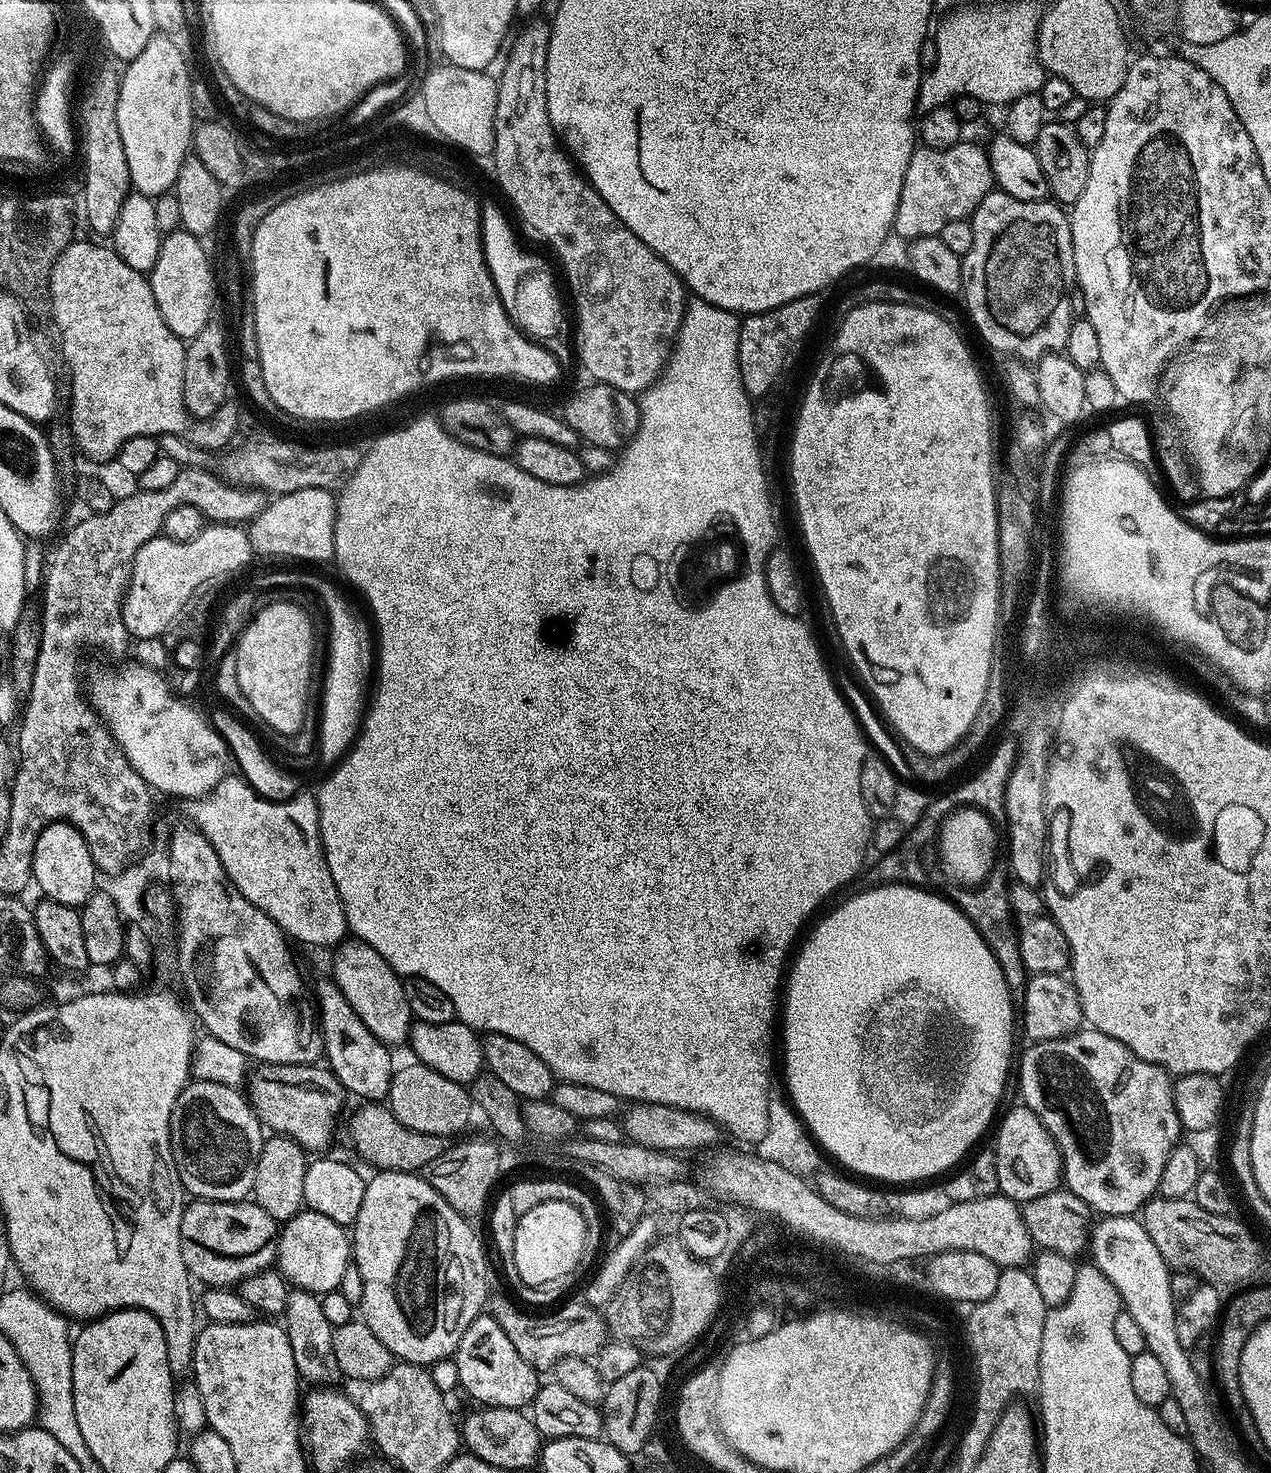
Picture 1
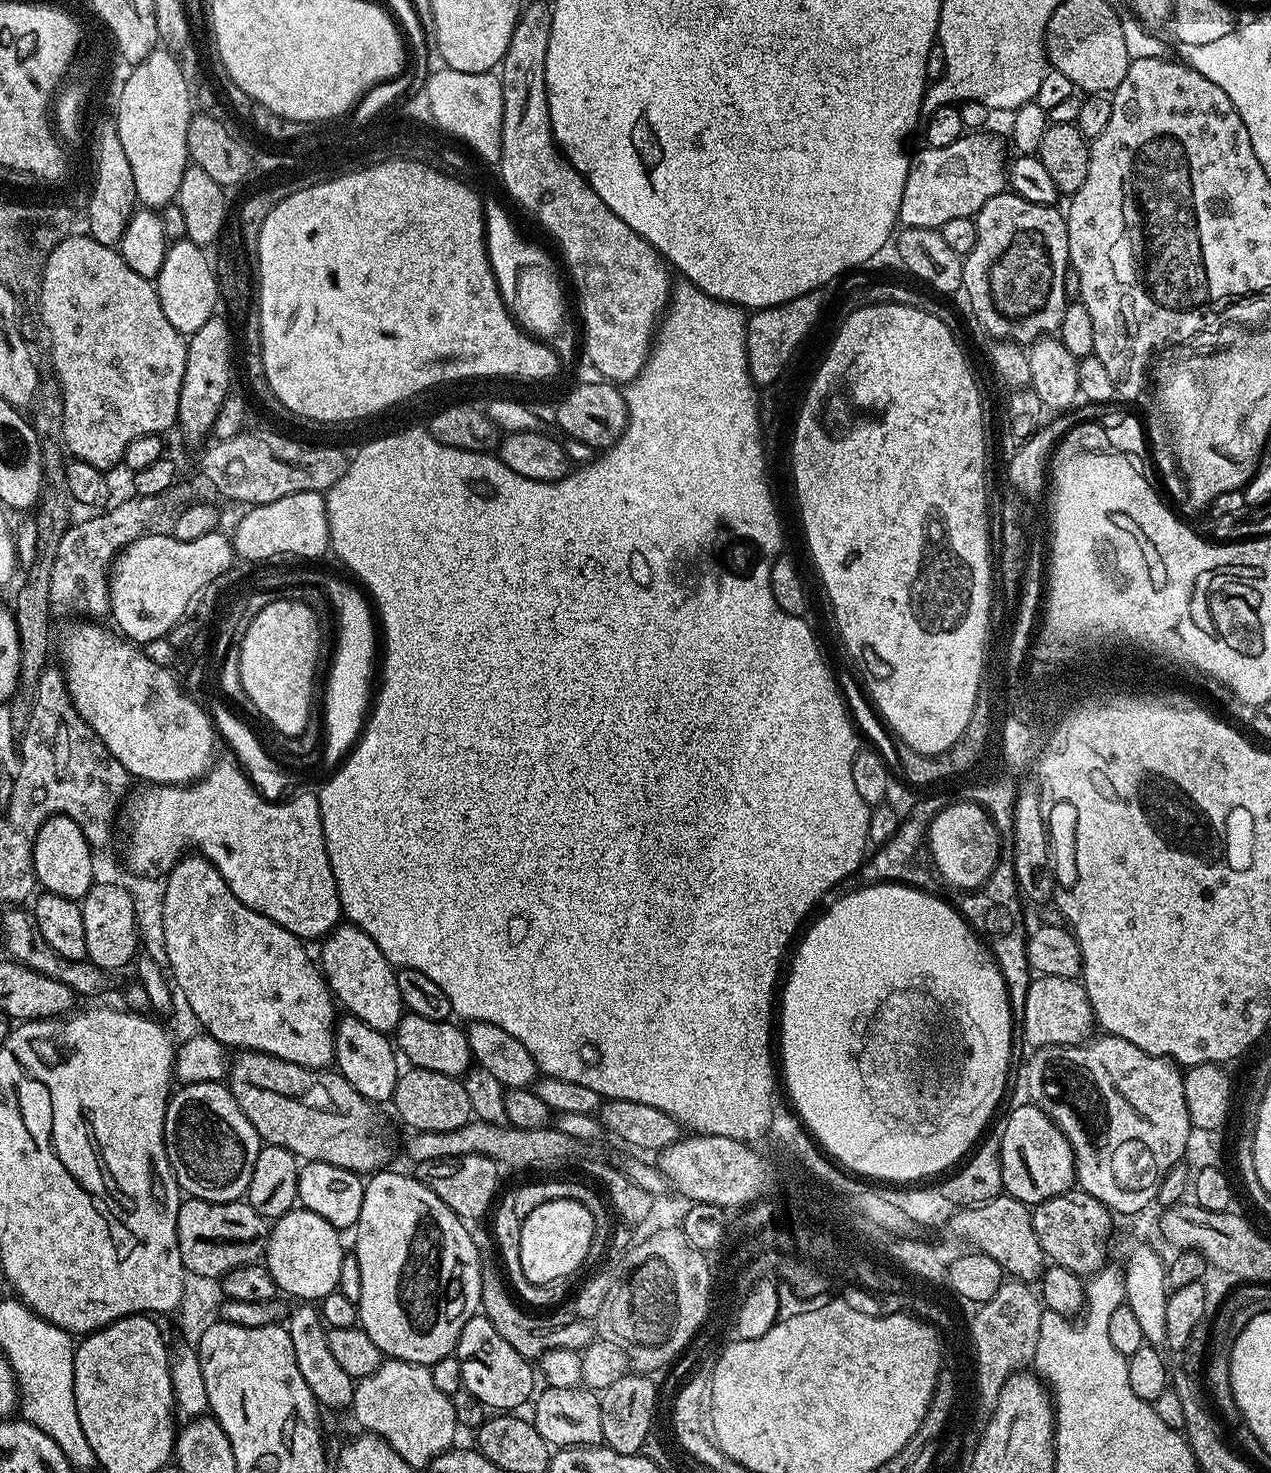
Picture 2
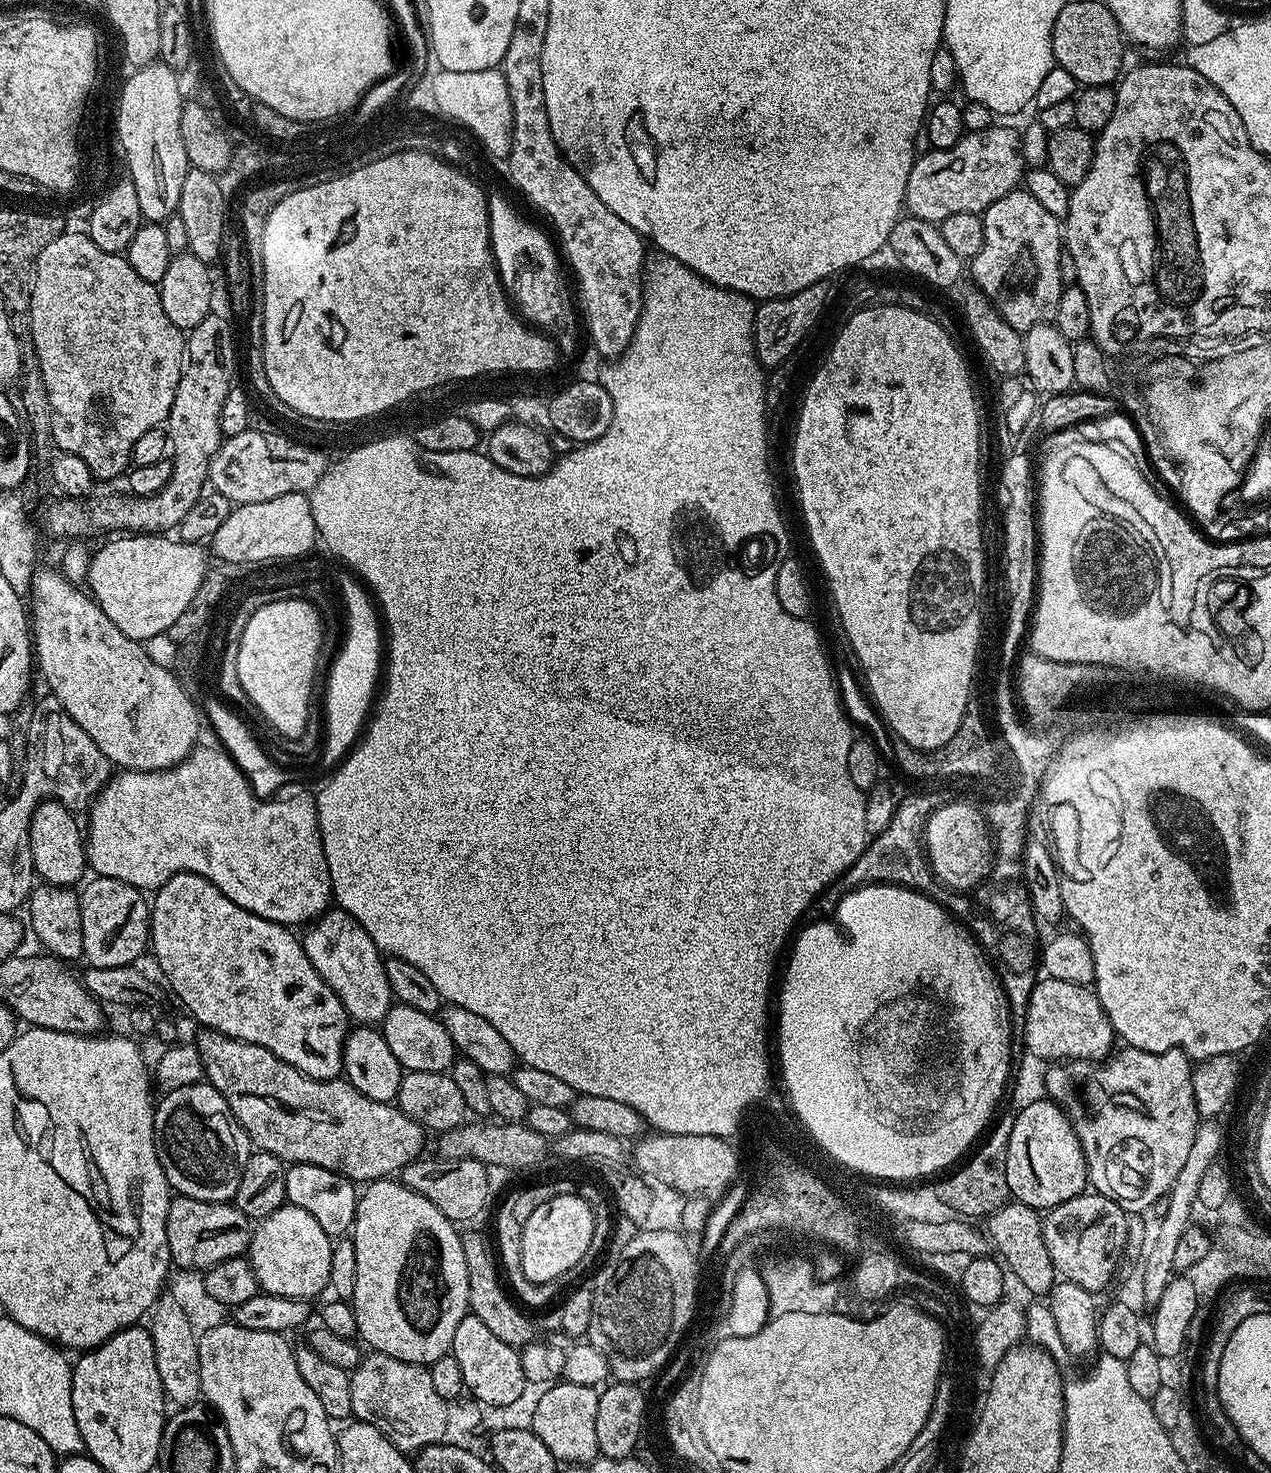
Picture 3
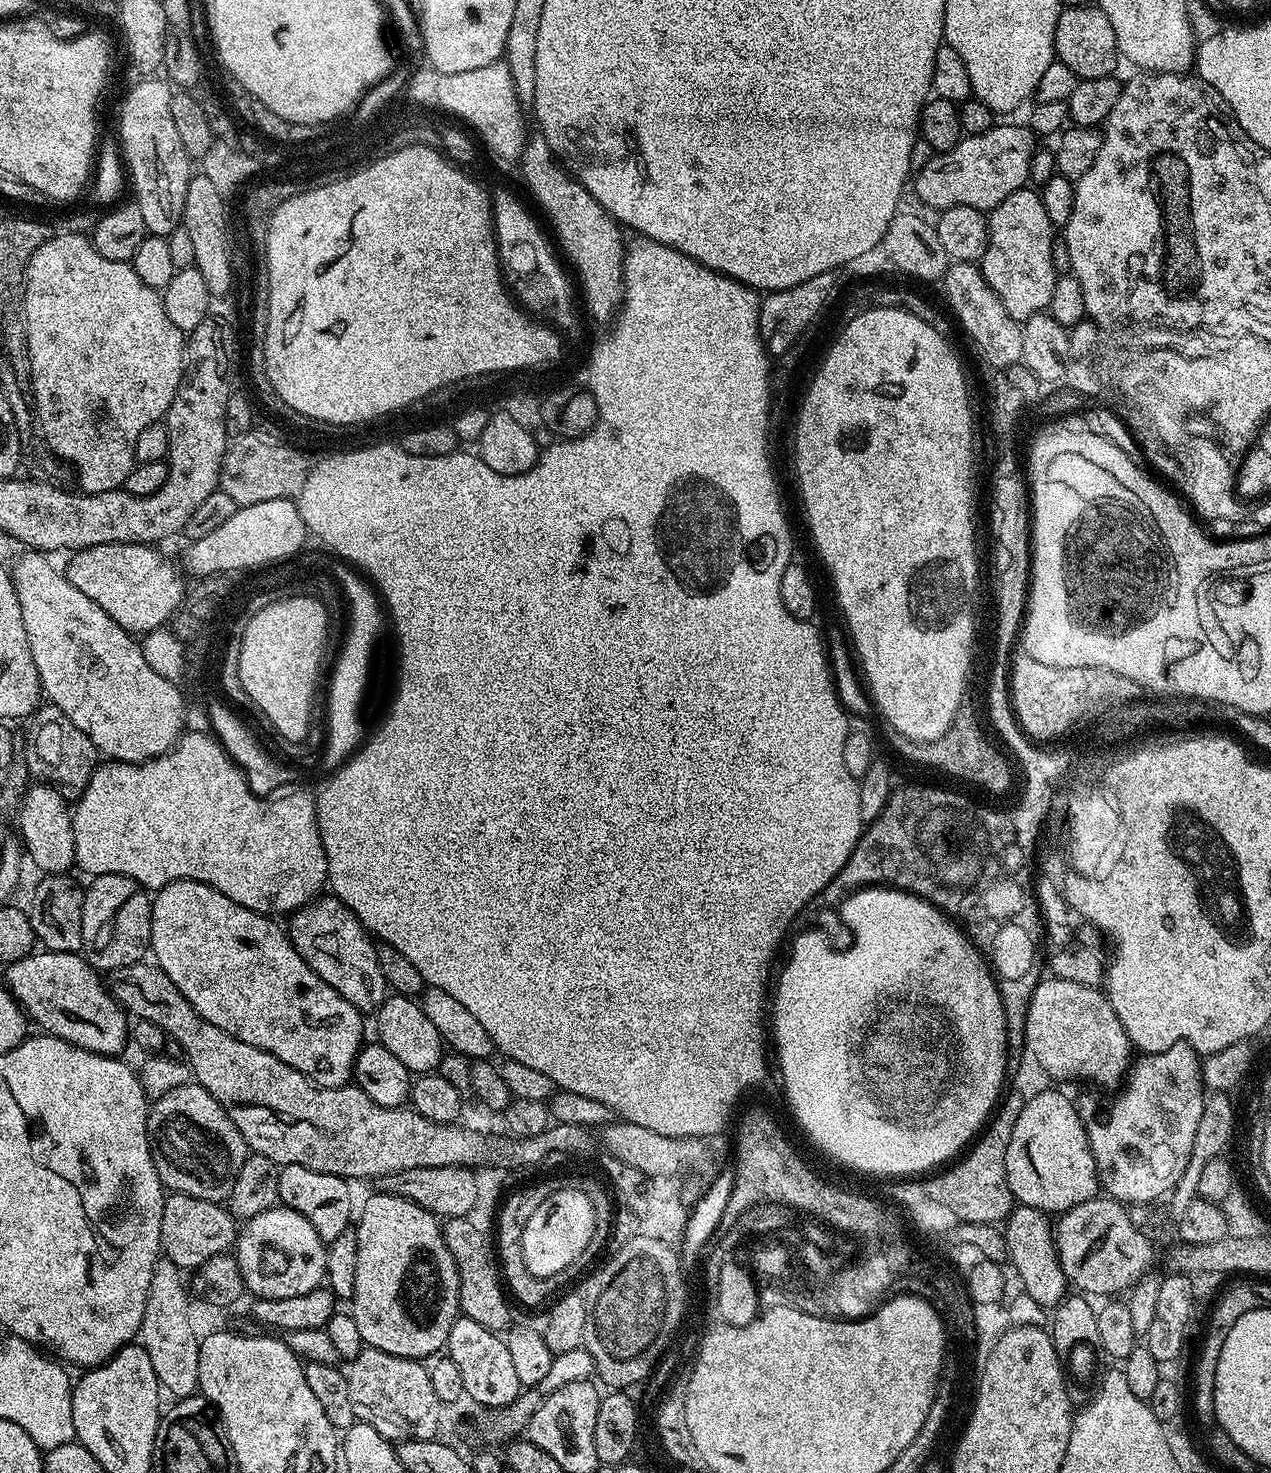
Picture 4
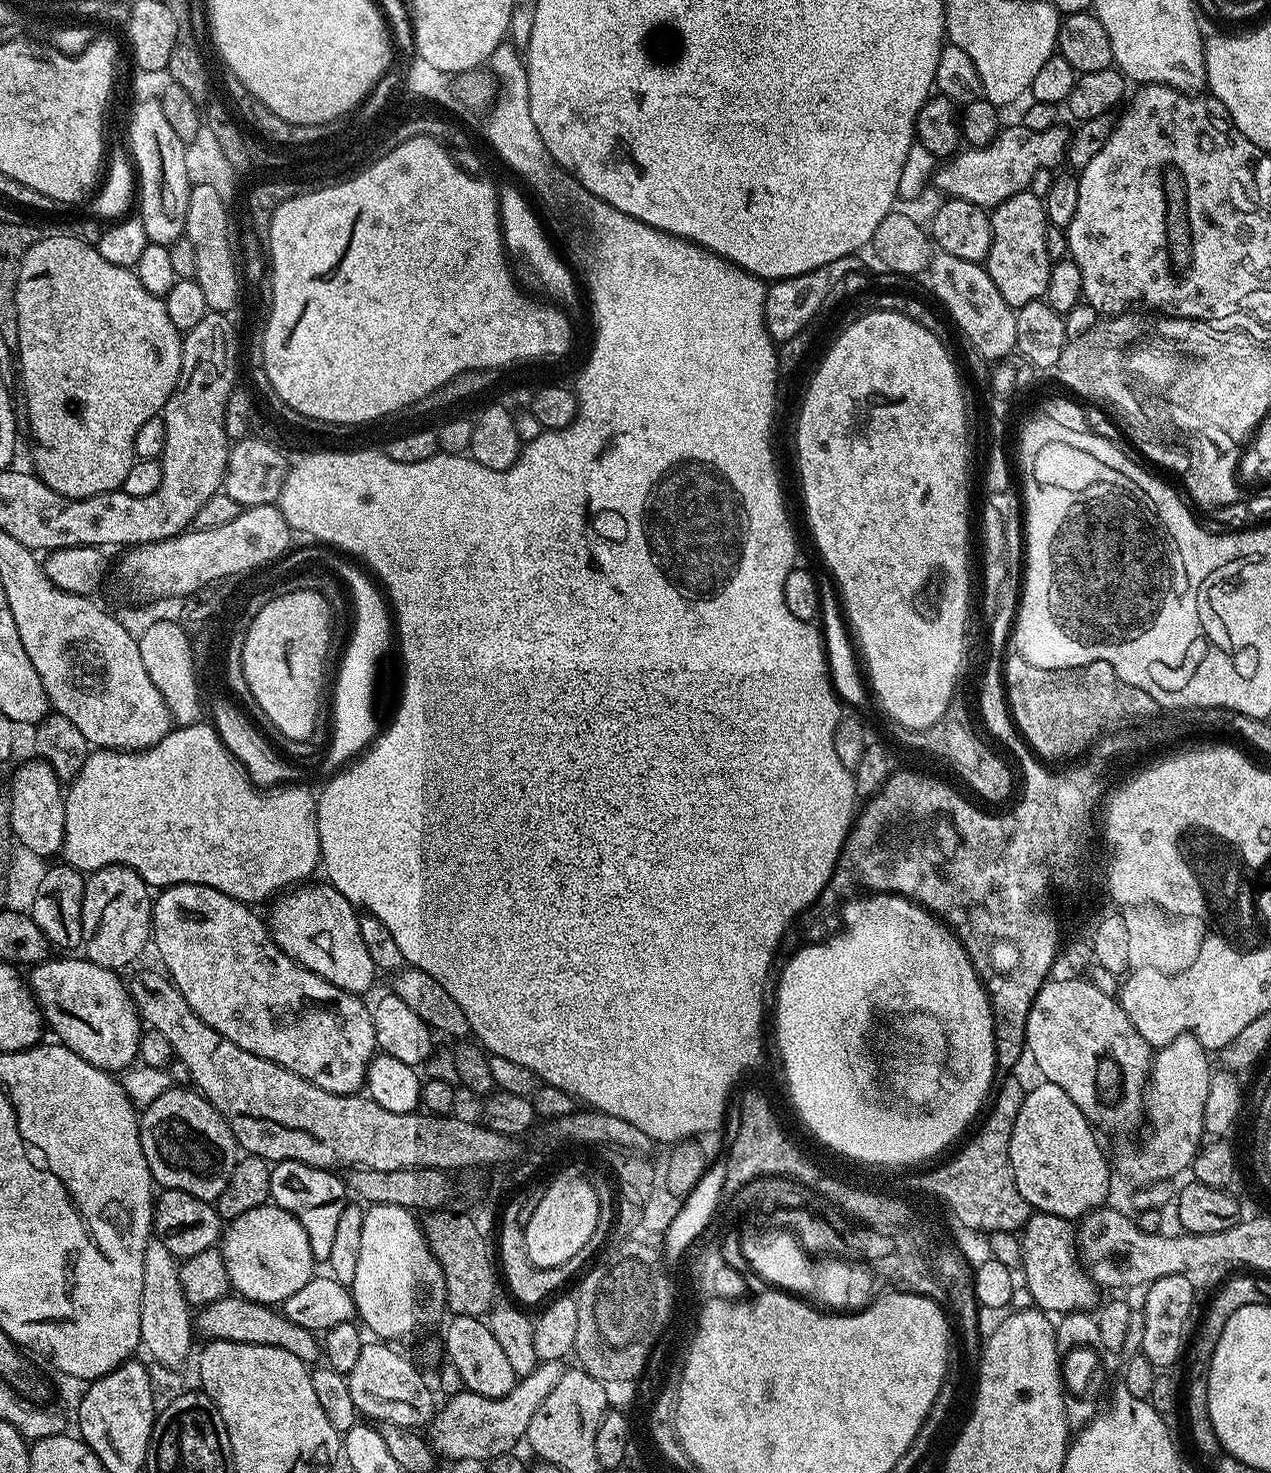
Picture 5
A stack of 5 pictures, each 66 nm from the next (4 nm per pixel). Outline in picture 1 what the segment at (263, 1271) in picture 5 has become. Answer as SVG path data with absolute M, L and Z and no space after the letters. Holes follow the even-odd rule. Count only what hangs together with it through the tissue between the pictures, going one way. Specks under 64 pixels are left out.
M301 1210L279 1229L276 1259L278 1271L289 1285L317 1294L334 1292L339 1289L342 1274L346 1274L353 1259L350 1236L345 1225L334 1222L334 1218Z

